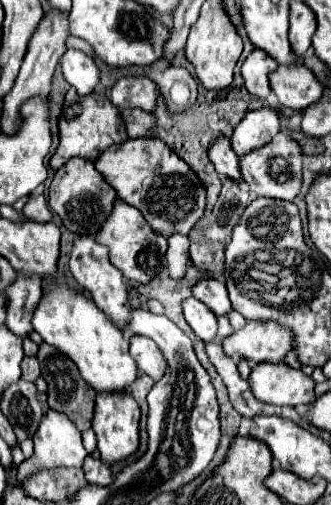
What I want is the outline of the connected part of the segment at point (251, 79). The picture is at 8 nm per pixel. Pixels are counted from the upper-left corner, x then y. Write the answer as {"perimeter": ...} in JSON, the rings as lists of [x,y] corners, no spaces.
{"perimeter":[[[255,48],[243,62],[241,72],[245,78],[245,88],[249,94],[265,100],[267,94],[271,92],[269,88],[269,74],[277,68],[277,62],[273,62],[273,58],[269,58],[269,54],[265,54],[263,50]]]}

